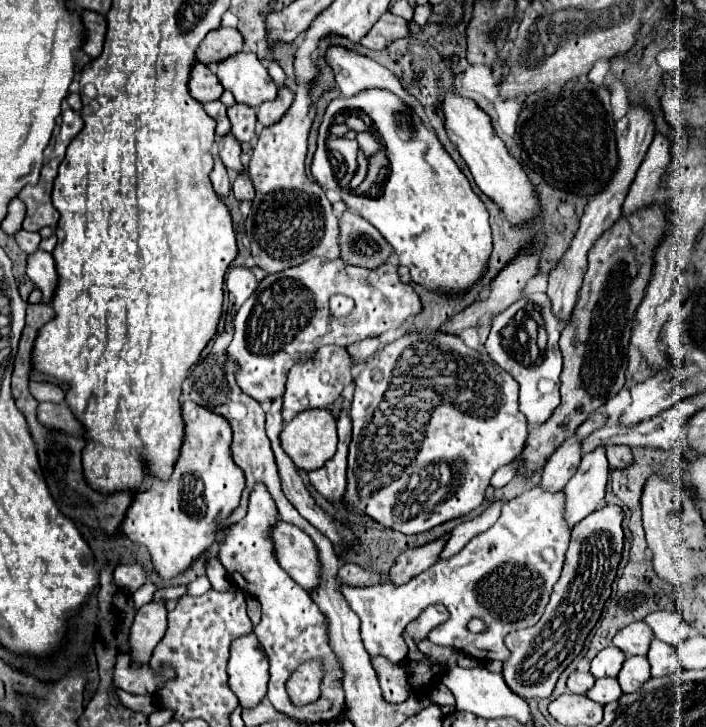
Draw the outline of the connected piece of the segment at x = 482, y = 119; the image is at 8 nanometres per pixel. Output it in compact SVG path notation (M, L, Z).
M445 90L441 100L441 110L445 116L445 130L449 140L457 146L461 158L469 166L475 184L487 194L499 208L505 212L511 224L531 222L539 212L539 202L535 198L535 190L523 172L521 164L507 152L503 140L495 134L491 126L491 118L467 96L461 96L453 90Z

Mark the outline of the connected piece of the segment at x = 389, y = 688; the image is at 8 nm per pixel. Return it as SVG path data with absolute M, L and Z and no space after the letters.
M373 656L373 668L375 668L379 684L383 688L385 700L405 702L407 696L411 694L411 686L407 682L405 670L399 664L387 660L385 656Z

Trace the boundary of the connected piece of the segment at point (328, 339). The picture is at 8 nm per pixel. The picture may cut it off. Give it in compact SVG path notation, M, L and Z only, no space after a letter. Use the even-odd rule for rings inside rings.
M311 258L305 260L303 264L295 268L287 268L281 274L269 274L265 276L257 290L249 296L249 300L241 306L237 312L233 326L233 340L227 348L229 360L237 364L235 380L237 386L249 394L251 398L259 402L271 402L285 392L285 382L287 374L295 364L307 362L317 354L317 348L325 344L337 344L337 346L351 346L355 342L361 342L371 336L381 336L383 332L391 328L403 326L411 316L417 316L423 310L421 298L417 296L415 288L409 282L403 282L399 276L397 266L393 264L383 264L381 268L367 270L367 268L357 268L345 264L341 258L337 260L323 260L323 258ZM331 294L345 294L355 300L357 310L351 312L345 320L333 320L329 316L329 296Z

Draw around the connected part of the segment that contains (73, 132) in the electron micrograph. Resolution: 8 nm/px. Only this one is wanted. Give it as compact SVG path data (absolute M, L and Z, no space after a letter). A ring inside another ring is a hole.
M67 108L63 114L61 114L63 122L61 122L61 130L59 130L59 136L57 136L57 142L55 142L55 158L53 158L53 178L57 174L57 166L59 162L63 160L65 156L65 148L69 146L69 142L81 132L83 128L83 120L77 112L73 112L71 108Z

